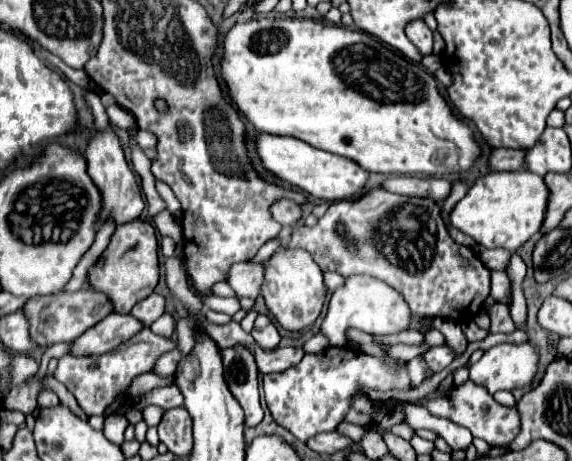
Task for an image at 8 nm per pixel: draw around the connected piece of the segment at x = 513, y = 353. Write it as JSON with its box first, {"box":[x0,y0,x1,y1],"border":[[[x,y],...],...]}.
{"box":[469,340,539,394],"border":[[[529,340],[523,344],[497,344],[489,348],[471,368],[469,368],[469,378],[475,384],[481,384],[483,388],[489,390],[489,394],[495,394],[497,390],[517,390],[517,388],[527,388],[533,382],[533,376],[537,374],[539,368],[539,350],[535,344]]]}

